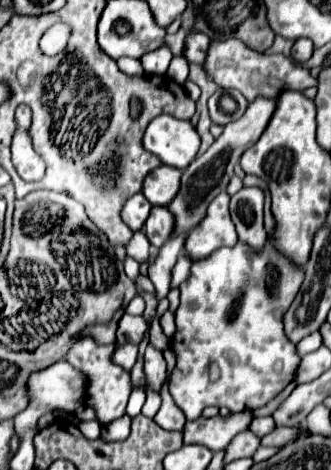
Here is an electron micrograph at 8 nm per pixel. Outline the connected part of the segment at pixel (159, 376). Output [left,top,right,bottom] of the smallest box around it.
[144,343,166,391]

